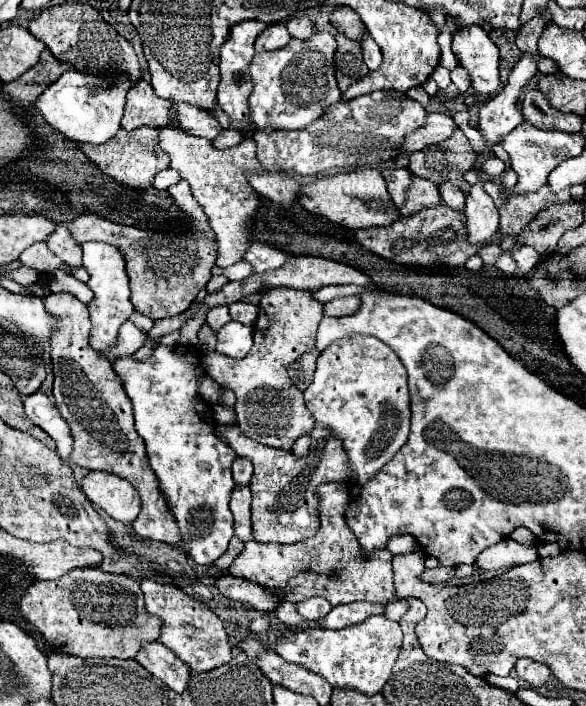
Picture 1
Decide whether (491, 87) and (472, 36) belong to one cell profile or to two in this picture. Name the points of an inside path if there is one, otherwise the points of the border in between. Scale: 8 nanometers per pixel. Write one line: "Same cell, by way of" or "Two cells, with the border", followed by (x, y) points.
Same cell, by way of (492, 84), (489, 61)

